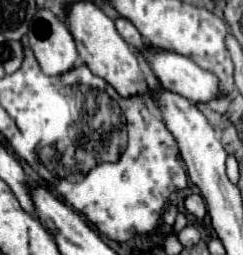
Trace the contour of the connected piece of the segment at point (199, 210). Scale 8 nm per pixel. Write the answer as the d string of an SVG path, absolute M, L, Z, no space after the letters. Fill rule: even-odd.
M189 195L189 197L185 197L185 209L191 215L197 215L199 219L203 219L207 215L207 209L205 209L205 203L203 203L201 195Z

